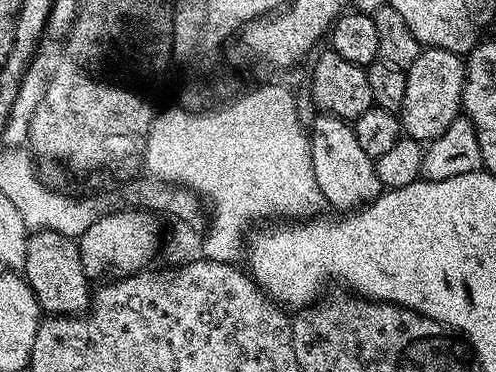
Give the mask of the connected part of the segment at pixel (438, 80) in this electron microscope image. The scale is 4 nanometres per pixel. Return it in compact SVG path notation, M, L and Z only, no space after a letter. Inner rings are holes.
M425 47L415 65L405 72L407 90L399 112L401 130L408 138L428 141L448 129L462 110L461 94L465 88L465 65L462 56L441 47Z

